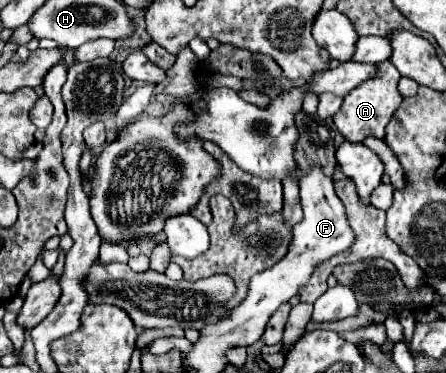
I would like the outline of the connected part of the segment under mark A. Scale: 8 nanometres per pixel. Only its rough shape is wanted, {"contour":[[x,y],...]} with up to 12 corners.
{"contour":[[383,61],[343,97],[335,127],[345,139],[385,135],[403,99],[401,75]]}

